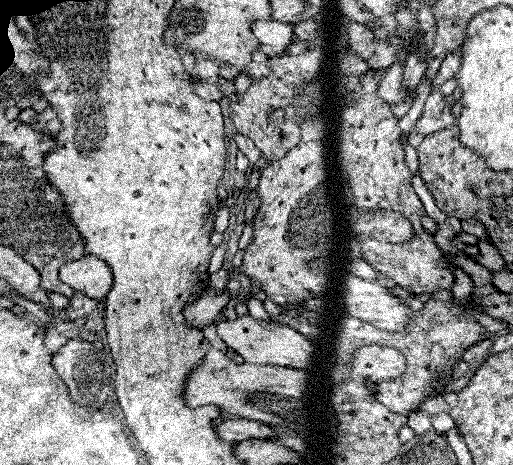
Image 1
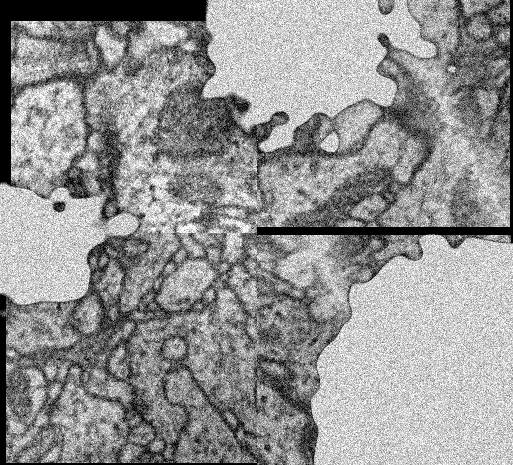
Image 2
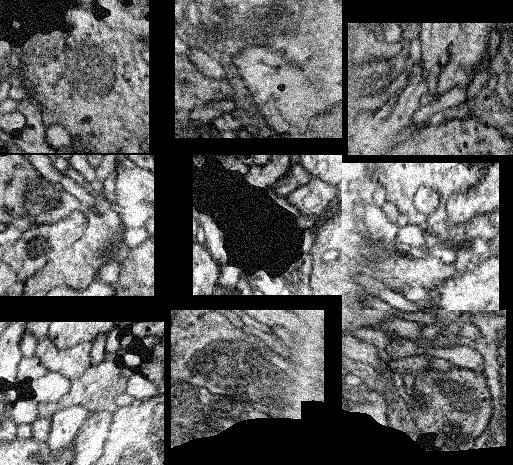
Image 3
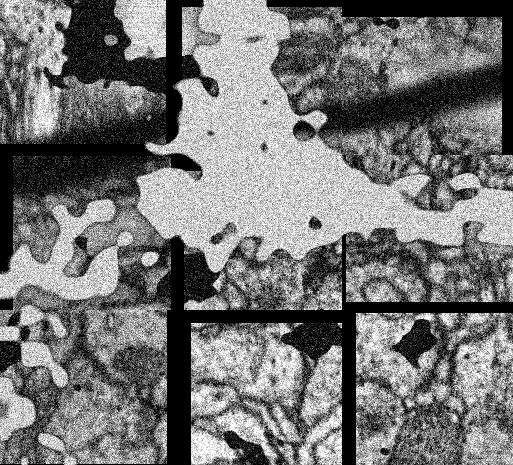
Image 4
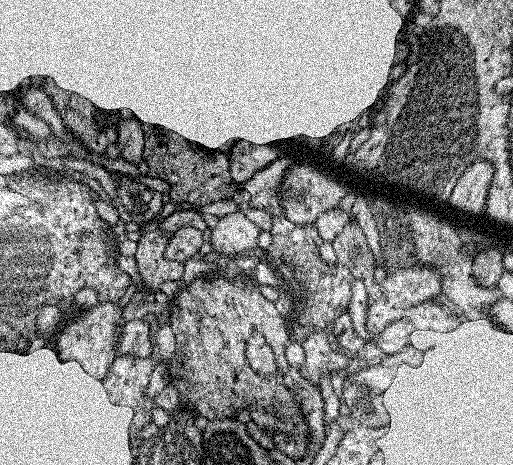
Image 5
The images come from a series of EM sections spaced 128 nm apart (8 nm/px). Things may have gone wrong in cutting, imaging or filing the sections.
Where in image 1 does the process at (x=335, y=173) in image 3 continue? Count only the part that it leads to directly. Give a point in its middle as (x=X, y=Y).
(x=303, y=224)

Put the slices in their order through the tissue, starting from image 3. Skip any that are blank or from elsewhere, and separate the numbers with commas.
3, 5, 4, 2, 1

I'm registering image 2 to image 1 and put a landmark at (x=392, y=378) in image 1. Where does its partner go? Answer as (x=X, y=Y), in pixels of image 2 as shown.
(x=172, y=401)

